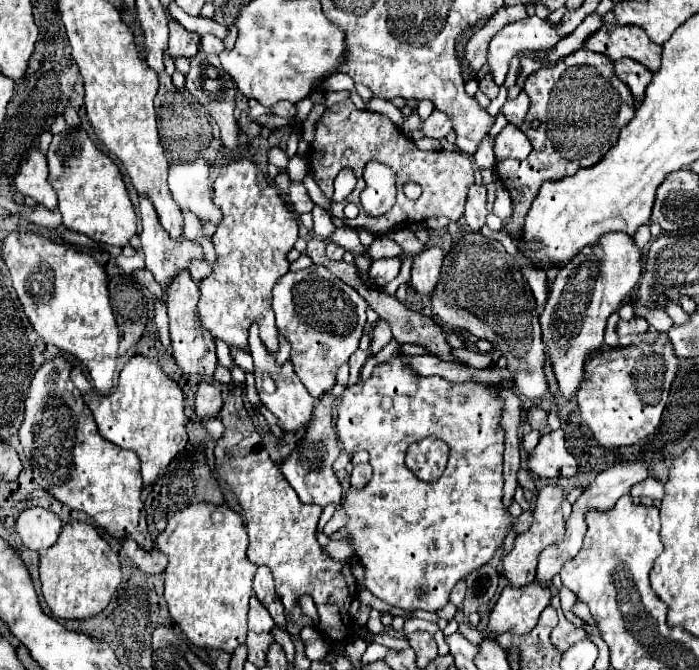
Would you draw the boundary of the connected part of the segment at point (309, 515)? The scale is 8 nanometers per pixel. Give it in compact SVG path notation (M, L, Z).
M233 385L225 397L225 405L219 413L225 431L217 441L217 473L233 489L243 507L243 519L249 533L249 561L255 565L267 565L273 571L275 589L285 605L287 631L291 637L299 639L299 631L309 625L309 617L301 611L297 599L301 595L311 595L319 619L321 633L329 639L351 639L353 623L349 617L349 605L357 595L357 583L351 579L349 565L333 561L315 537L317 521L323 511L319 505L305 505L299 501L293 487L287 483L279 467L267 455L261 435L257 433L247 409L243 407L243 389Z

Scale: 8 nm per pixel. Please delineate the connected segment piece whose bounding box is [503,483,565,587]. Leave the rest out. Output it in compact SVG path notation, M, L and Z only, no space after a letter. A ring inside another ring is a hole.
M549 483L549 485L539 487L535 509L533 509L533 523L525 533L517 535L515 549L503 559L503 573L513 587L523 587L523 585L535 581L535 569L537 569L537 561L539 561L541 551L563 539L563 535L565 535L565 519L563 519L563 509L561 509L563 499L565 499L565 493L557 483Z

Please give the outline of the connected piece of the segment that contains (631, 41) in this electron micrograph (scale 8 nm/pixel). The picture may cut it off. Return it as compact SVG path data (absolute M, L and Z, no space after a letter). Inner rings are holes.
M603 25L597 33L589 37L585 49L607 55L617 61L621 57L629 57L641 65L645 65L651 73L655 73L661 65L661 47L649 43L649 37L639 27L609 27Z

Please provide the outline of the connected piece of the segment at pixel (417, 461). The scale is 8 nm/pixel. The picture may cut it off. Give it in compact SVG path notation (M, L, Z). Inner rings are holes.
M427 437L417 443L411 443L405 453L405 465L421 479L435 481L443 475L449 457L449 447L441 439Z

